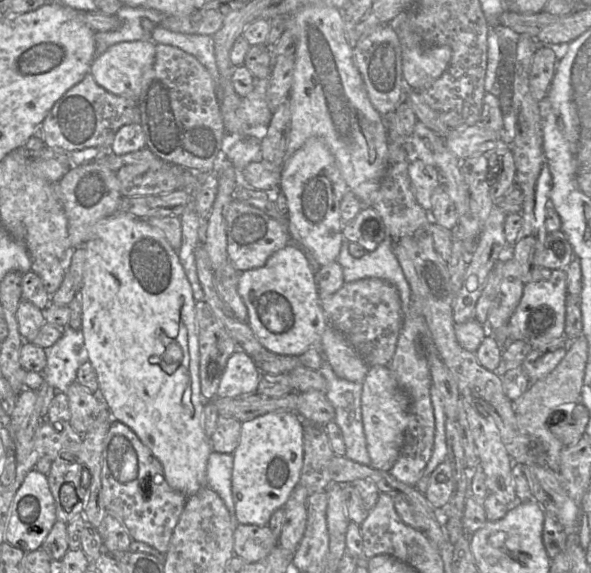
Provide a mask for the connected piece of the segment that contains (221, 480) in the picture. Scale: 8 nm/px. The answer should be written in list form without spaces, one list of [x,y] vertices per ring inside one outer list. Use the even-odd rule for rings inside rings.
[[[212,450],[207,461],[207,486],[213,489],[224,501],[234,525],[238,525],[232,495],[233,454],[218,453]]]

